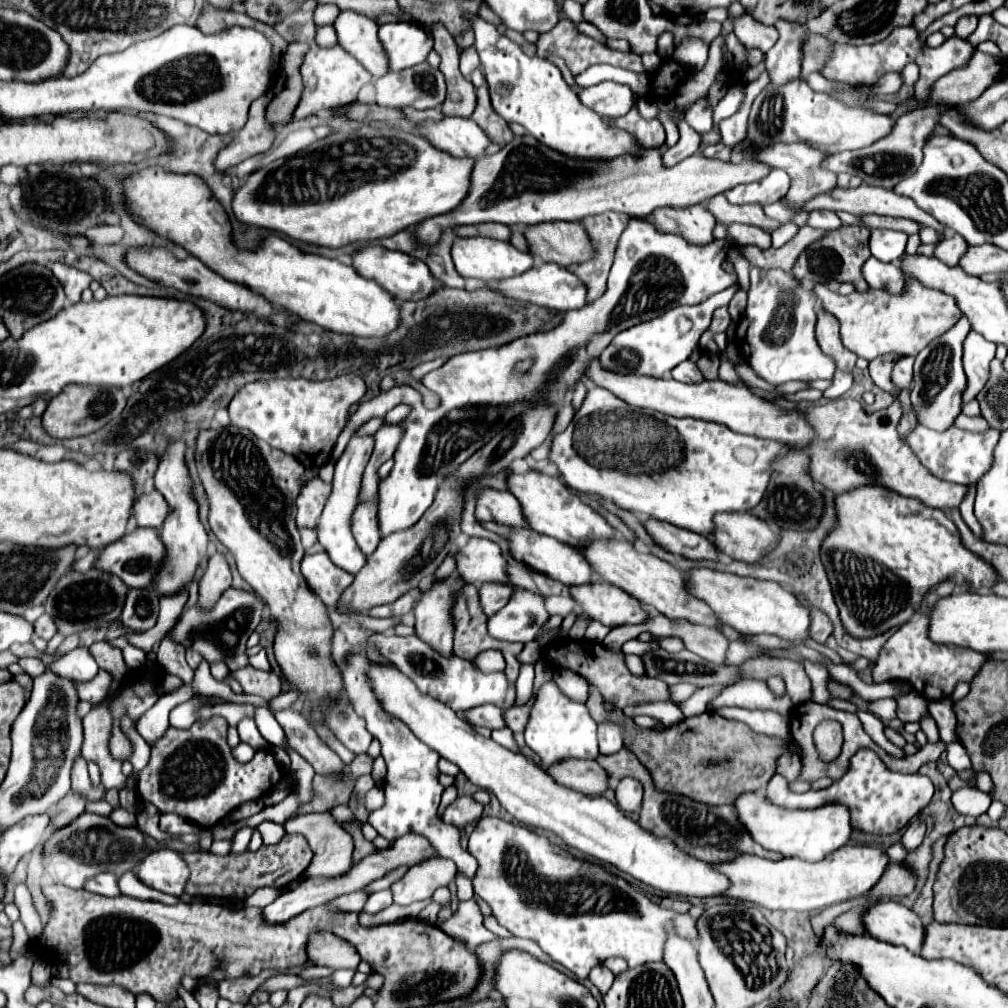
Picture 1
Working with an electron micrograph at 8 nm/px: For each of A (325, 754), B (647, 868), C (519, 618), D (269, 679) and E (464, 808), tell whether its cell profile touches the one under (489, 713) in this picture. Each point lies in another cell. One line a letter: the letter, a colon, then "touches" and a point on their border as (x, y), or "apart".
A: apart
B: touches (465, 719)
C: apart
D: apart
E: apart

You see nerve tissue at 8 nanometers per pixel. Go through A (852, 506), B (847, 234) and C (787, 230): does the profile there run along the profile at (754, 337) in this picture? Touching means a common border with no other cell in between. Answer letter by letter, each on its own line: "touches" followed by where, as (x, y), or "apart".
A: apart
B: touches (797, 279)
C: apart

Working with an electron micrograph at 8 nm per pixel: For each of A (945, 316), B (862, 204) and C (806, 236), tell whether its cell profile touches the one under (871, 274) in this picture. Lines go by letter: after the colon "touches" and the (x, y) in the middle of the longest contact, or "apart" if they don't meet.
A: touches (888, 289)
B: apart
C: apart

